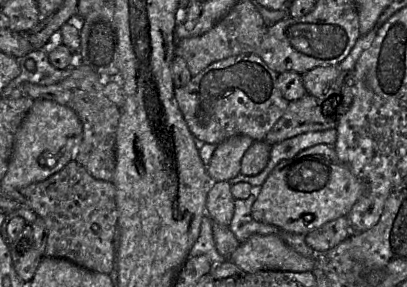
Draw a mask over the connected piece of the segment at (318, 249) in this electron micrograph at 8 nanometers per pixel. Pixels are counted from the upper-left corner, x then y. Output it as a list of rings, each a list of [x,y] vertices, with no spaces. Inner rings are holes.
[[[340,217],[307,233],[305,242],[316,254],[322,254],[338,246],[351,234],[351,225],[348,218]]]

